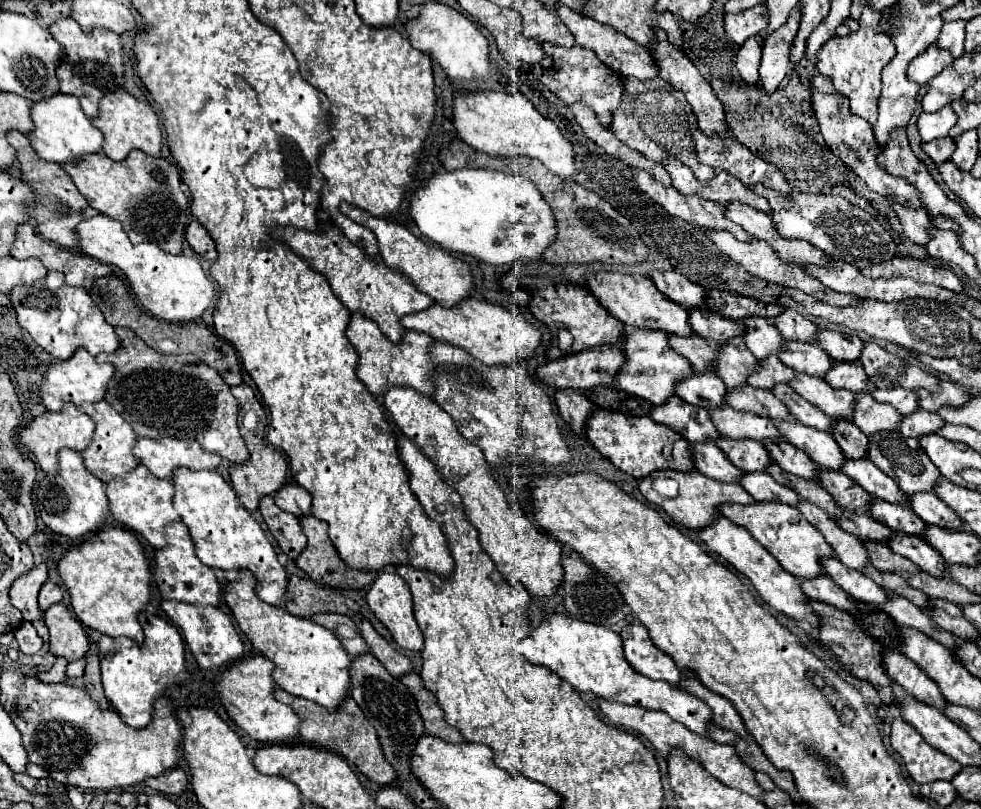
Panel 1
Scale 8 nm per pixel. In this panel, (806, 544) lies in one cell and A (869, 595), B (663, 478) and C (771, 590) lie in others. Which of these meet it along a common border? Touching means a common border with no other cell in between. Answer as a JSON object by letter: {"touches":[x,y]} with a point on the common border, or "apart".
{"A":{"touches":[821,565]},"B":{"touches":[733,502]},"C":{"touches":[761,545]}}

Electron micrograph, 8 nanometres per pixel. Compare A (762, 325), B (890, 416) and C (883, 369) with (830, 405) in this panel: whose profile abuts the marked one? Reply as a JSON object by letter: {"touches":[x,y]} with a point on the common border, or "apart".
{"A":"apart","B":{"touches":[852,406]},"C":"apart"}

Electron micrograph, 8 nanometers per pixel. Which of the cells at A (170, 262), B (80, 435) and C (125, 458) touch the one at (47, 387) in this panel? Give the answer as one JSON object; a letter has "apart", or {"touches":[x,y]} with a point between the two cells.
{"A":"apart","B":{"touches":[63,406]},"C":{"touches":[95,402]}}

